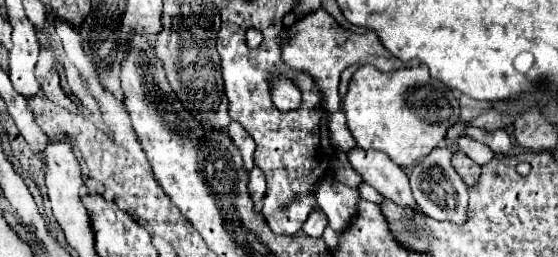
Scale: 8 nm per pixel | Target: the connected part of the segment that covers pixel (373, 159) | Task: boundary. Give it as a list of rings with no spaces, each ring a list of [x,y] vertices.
[[[351,148],[347,152],[349,164],[361,174],[363,182],[373,186],[379,194],[393,200],[399,206],[415,206],[413,194],[409,190],[407,174],[383,152]]]

